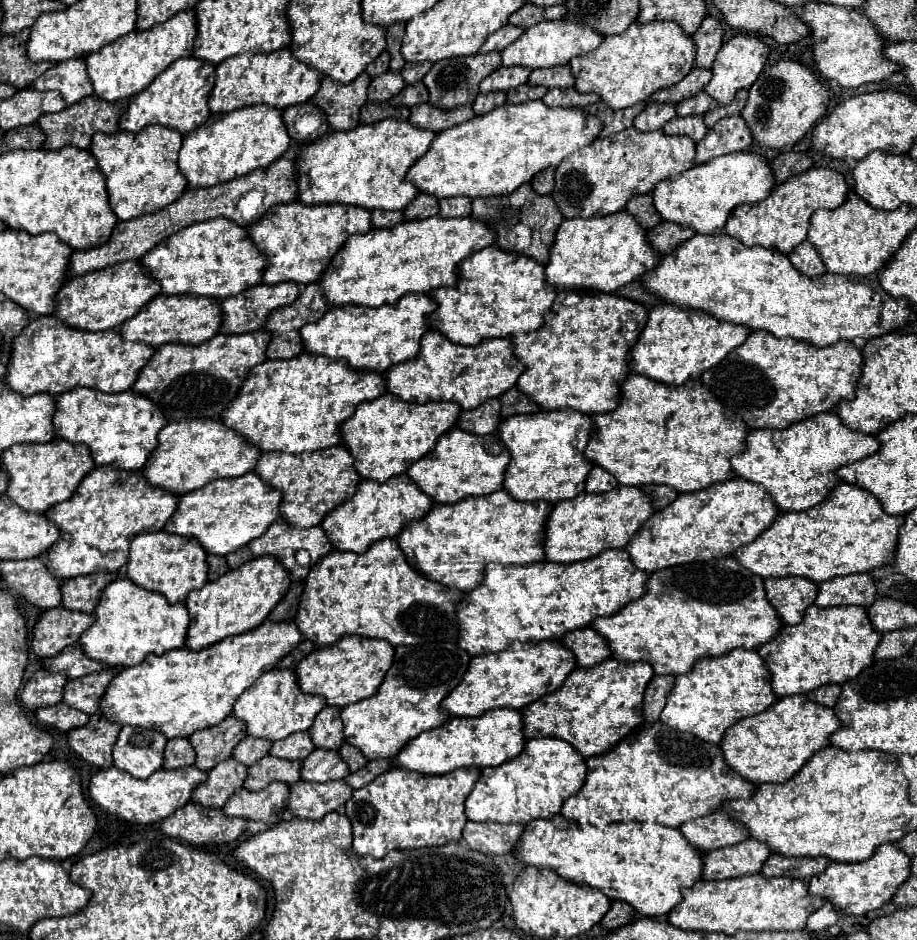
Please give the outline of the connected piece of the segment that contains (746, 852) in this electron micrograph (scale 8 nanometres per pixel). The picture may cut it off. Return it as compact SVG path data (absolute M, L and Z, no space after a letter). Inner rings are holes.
M742 840L734 846L716 848L702 854L702 880L724 880L758 874L770 850L758 840Z

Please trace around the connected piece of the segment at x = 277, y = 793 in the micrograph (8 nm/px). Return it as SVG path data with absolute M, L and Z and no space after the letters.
M270 784L258 792L238 790L226 800L222 812L226 816L240 816L252 822L278 824L282 820L282 804L286 802L286 784Z

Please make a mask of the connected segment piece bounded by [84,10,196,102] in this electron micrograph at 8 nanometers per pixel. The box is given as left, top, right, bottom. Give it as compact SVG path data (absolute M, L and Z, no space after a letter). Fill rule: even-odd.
M182 10L176 16L172 16L170 20L154 26L152 30L146 30L146 32L132 30L132 32L124 34L122 38L102 46L98 52L90 52L84 58L84 62L86 62L86 72L90 76L94 94L102 100L116 102L116 100L130 98L130 96L142 92L174 60L192 56L194 38L196 38L194 10Z

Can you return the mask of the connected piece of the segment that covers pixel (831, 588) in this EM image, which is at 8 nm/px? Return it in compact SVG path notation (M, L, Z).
M850 574L850 576L834 576L822 584L818 584L816 604L826 606L844 606L844 604L858 604L870 606L874 596L874 582L870 574Z

